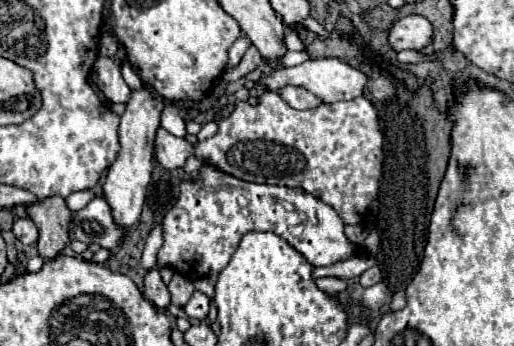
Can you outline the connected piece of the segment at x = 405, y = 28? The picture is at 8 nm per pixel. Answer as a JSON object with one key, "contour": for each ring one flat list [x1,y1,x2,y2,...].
{"contour":[[404,16,392,22,388,30,388,44,394,52,420,50,432,40,432,24,422,16]]}

